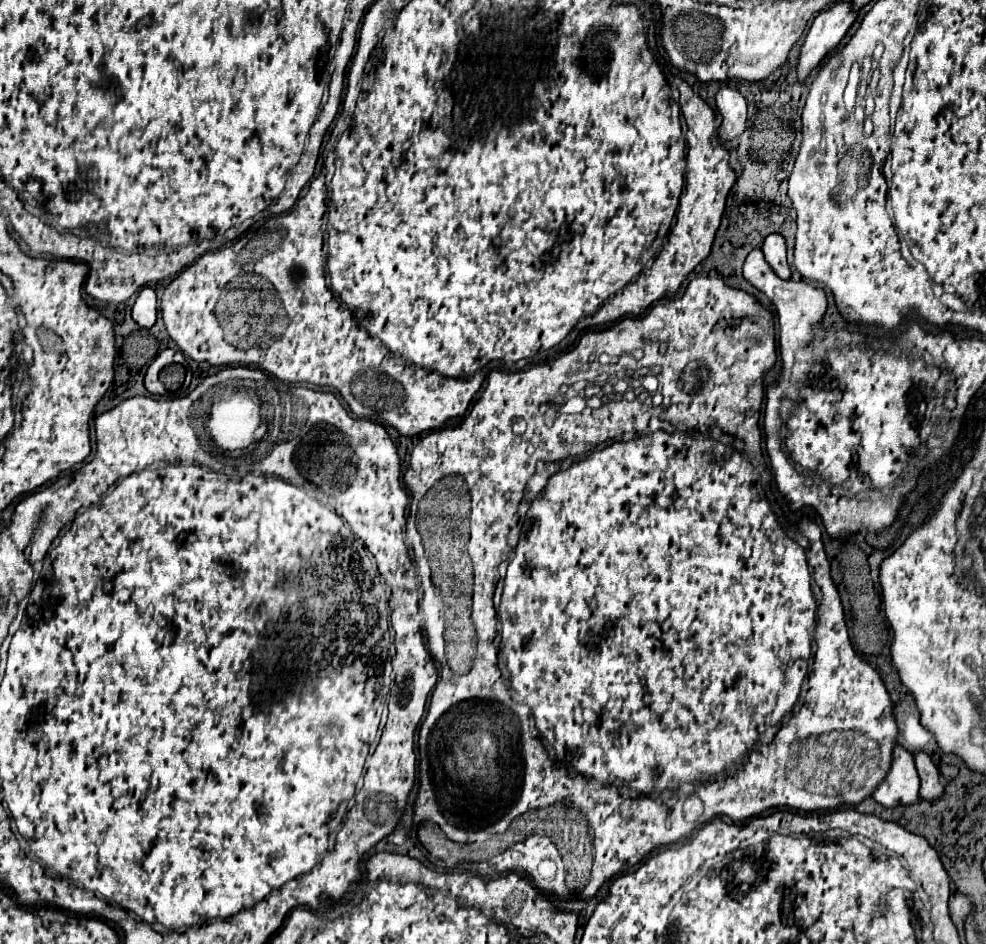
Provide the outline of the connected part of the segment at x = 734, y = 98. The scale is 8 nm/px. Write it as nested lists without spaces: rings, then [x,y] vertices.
[[[725,86],[717,92],[717,110],[721,114],[721,128],[719,128],[719,138],[721,140],[733,140],[735,136],[743,134],[747,130],[747,102],[745,98]]]

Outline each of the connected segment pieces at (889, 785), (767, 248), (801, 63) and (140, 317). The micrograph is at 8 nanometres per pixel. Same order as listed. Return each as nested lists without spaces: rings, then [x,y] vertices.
[[[895,746],[889,776],[873,792],[873,798],[885,808],[895,808],[897,804],[915,804],[919,802],[919,788],[921,780],[913,754],[901,746]]]
[[[769,234],[763,242],[763,252],[765,252],[765,258],[769,262],[769,266],[777,272],[779,278],[787,280],[791,276],[791,270],[789,270],[789,264],[787,264],[787,254],[785,254],[785,240],[781,234]]]
[[[837,2],[813,20],[797,60],[799,82],[805,82],[809,72],[841,42],[855,18],[857,12],[851,10],[851,2]]]
[[[143,288],[133,304],[133,312],[131,312],[133,320],[141,326],[141,328],[151,328],[157,320],[157,302],[155,302],[155,290],[153,288]]]

